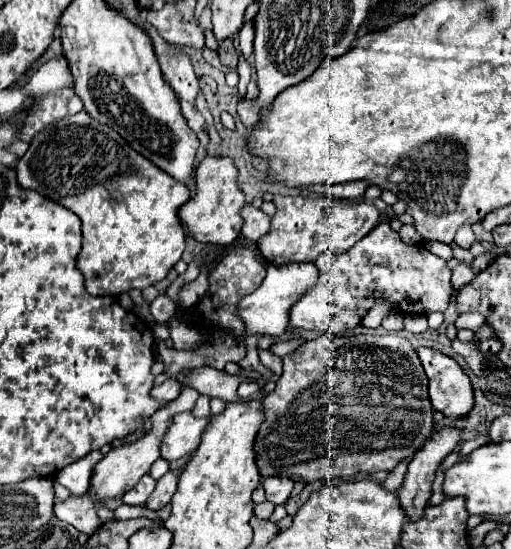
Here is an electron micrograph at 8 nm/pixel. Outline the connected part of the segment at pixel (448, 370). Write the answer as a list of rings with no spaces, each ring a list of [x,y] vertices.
[[[420,347],[418,357],[428,375],[430,401],[436,411],[444,413],[448,419],[466,415],[472,409],[474,395],[468,375],[462,367],[448,355]]]

